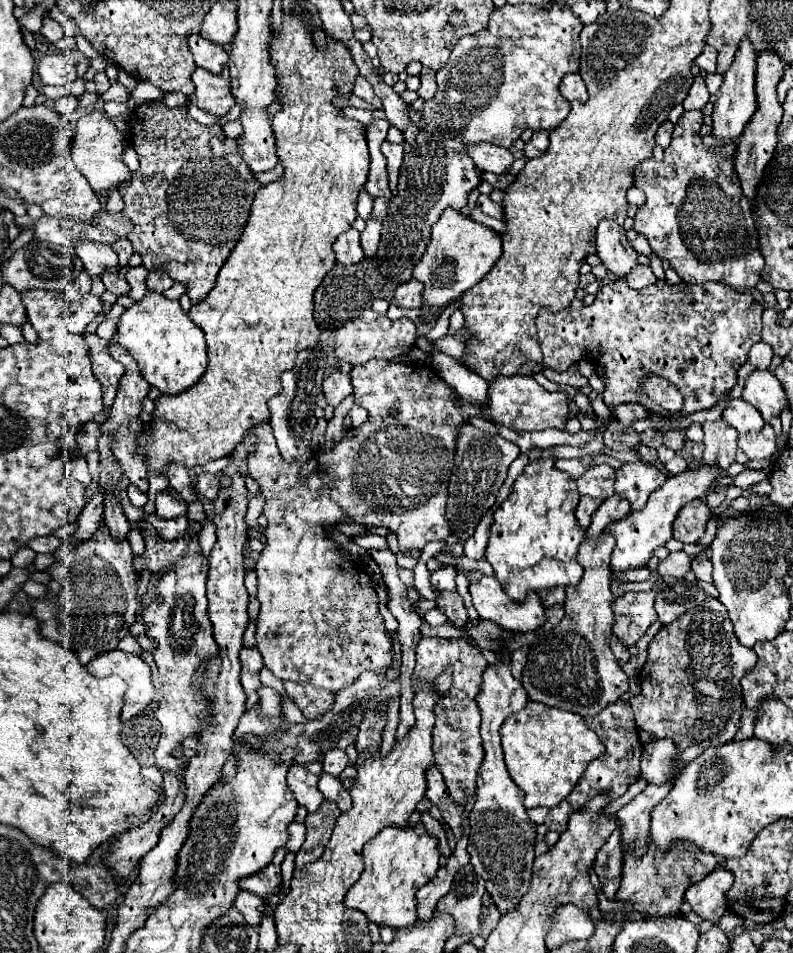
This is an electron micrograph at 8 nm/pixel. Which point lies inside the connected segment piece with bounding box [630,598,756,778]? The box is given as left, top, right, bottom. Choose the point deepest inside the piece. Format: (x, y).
(691, 693)

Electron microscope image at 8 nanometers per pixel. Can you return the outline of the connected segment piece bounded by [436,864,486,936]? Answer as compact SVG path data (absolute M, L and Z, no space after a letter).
M470 864L460 868L454 876L452 888L440 898L436 910L448 912L456 920L456 934L480 934L480 908L482 894L486 892L484 880L474 872Z

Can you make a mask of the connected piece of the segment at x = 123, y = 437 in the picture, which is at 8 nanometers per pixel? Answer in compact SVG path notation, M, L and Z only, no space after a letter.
M110 344L110 350L108 350L120 364L124 364L126 372L120 380L120 388L118 388L118 394L114 398L114 404L112 404L112 410L110 410L110 418L108 422L104 424L104 432L108 436L112 436L112 442L110 442L110 450L112 454L116 456L116 460L120 462L122 466L122 472L124 476L134 484L138 486L144 494L148 492L148 478L146 478L146 466L144 466L144 456L138 454L138 436L140 432L144 432L144 422L140 418L140 412L142 412L142 400L148 396L148 384L144 384L144 380L140 380L140 374L136 372L136 362L132 360L132 356L128 356L124 352L124 348L120 348L120 344Z

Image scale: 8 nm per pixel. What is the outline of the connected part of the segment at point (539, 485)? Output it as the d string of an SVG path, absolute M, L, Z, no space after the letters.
M538 458L530 462L524 472L516 478L508 498L496 508L494 512L494 522L490 526L490 538L486 546L486 560L494 568L494 576L498 578L500 586L512 600L524 600L528 592L540 592L540 590L550 590L554 586L576 586L582 578L582 566L576 560L578 546L584 540L586 532L576 524L576 504L580 500L576 480L560 472L554 466L552 458Z

